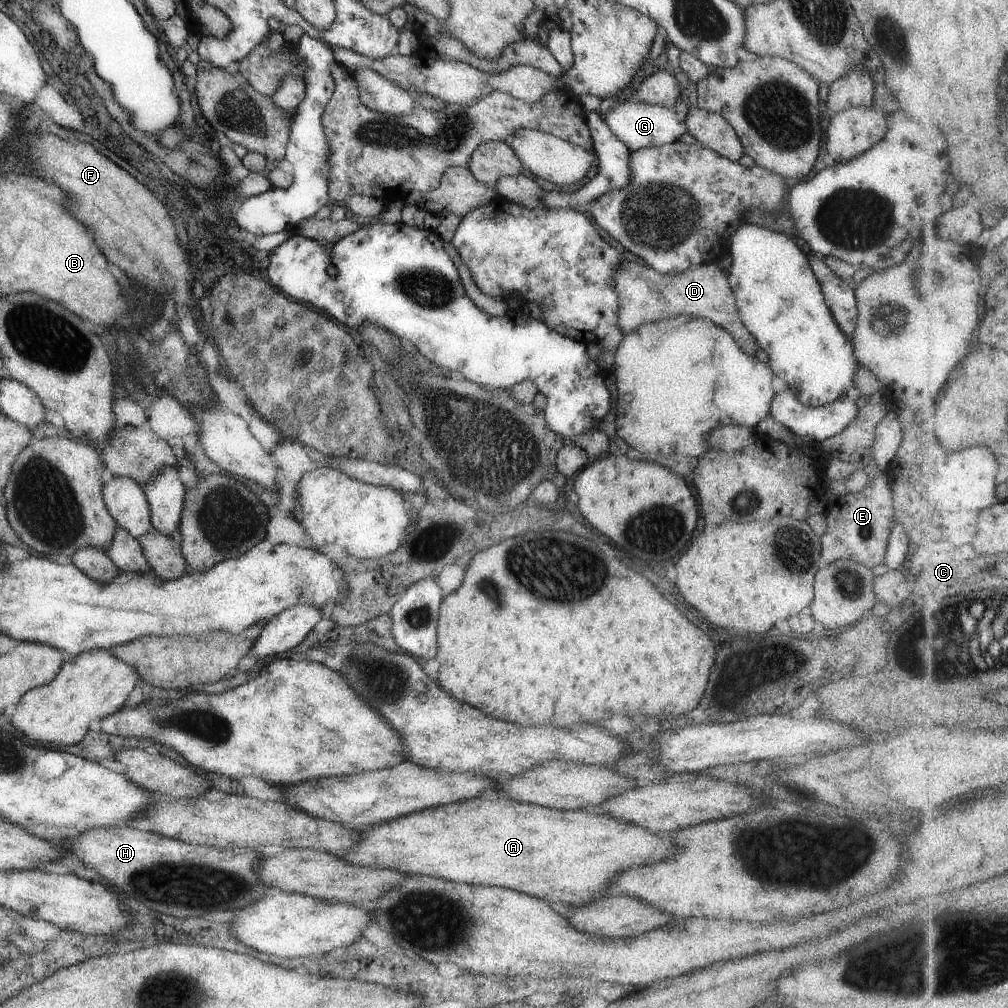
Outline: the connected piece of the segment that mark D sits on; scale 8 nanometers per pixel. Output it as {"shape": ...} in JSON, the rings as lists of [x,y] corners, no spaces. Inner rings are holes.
{"shape":[[[623,257],[616,264],[612,274],[612,289],[618,296],[616,321],[622,335],[629,334],[643,323],[654,323],[677,315],[701,317],[720,326],[740,346],[740,349],[754,357],[759,347],[755,338],[739,318],[738,308],[731,292],[725,270],[715,263],[703,263],[676,275],[655,272],[649,266],[627,261]]]}

